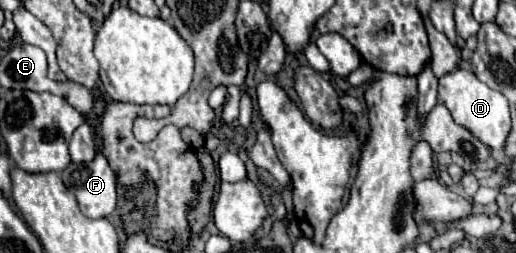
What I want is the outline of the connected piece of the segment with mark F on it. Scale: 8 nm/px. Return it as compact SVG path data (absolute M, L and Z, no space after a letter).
M102 154L86 164L68 164L62 172L62 180L66 188L76 196L84 216L106 218L114 212L116 174Z

